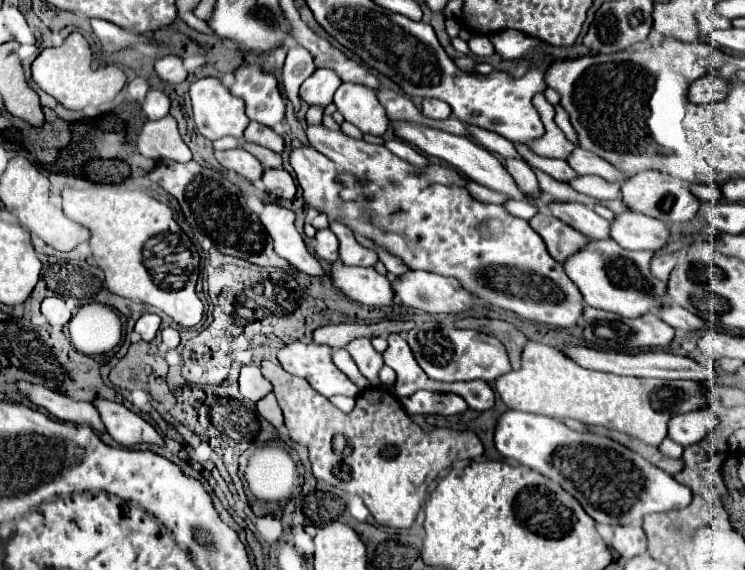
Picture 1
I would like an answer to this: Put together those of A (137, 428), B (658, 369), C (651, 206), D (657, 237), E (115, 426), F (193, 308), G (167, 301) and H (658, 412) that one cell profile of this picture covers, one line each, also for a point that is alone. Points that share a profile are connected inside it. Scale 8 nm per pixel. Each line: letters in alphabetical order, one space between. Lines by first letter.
A E
B
C
D
F G
H

